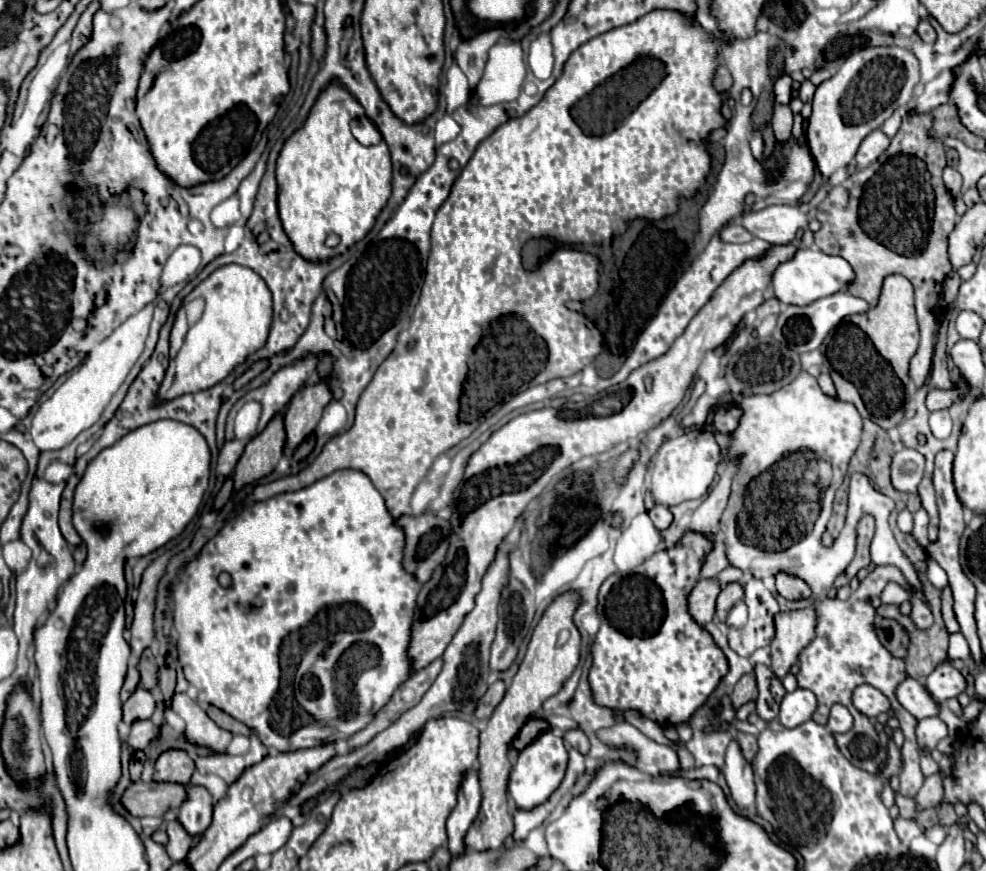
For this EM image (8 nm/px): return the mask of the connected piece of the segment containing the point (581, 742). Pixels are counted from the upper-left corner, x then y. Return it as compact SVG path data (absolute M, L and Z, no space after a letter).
M570 730L564 734L564 740L576 748L580 754L588 754L590 750L590 742L588 742L588 736L584 734L584 730Z

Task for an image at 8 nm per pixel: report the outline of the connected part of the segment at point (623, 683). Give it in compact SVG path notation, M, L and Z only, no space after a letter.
M686 532L674 548L644 560L614 582L604 600L606 624L592 644L588 682L598 706L638 710L660 726L686 724L728 674L728 662L708 630L688 612L688 596L714 542L698 532Z

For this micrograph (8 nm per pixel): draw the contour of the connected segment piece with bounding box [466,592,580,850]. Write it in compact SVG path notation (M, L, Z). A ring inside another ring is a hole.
M566 592L558 596L548 610L544 612L542 620L538 622L532 640L528 644L526 656L518 668L518 674L514 676L510 688L506 690L504 700L496 706L494 714L490 716L486 728L480 734L480 750L478 750L478 780L482 788L482 806L478 812L476 822L470 826L466 834L466 848L470 850L490 850L496 846L502 846L508 836L514 832L514 822L506 806L506 788L508 788L508 776L512 770L512 764L508 760L508 750L516 734L522 730L522 726L542 708L542 702L550 696L554 696L564 680L574 672L578 660L580 660L580 632L572 622L572 614L578 606L580 598L574 592ZM566 630L568 642L564 646L556 646L558 634Z

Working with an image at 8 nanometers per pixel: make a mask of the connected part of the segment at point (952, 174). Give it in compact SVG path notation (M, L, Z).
M946 168L944 170L944 184L946 184L946 188L950 190L952 196L958 196L960 188L962 188L962 178L954 168Z

